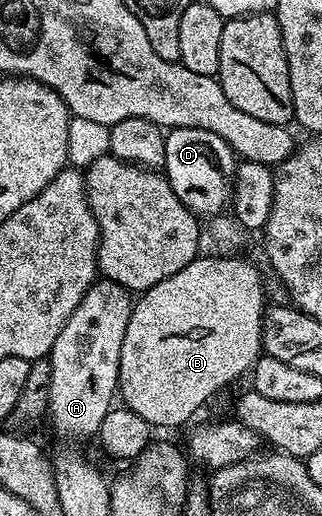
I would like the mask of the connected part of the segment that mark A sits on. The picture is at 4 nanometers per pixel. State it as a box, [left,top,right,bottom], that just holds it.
[47,279,131,439]

